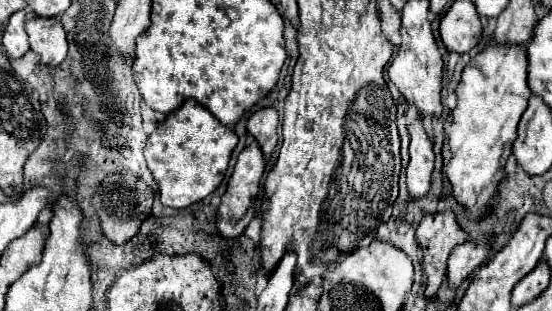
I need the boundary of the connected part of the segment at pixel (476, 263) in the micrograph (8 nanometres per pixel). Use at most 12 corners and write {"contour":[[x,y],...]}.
{"contour":[[486,239],[466,241],[450,253],[448,287],[480,267],[490,251]]}

